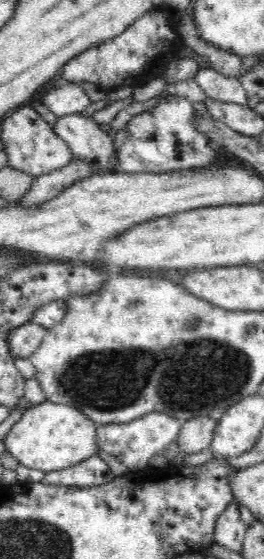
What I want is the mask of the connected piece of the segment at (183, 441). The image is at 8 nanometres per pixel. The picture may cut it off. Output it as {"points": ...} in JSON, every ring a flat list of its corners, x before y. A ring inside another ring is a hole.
{"points":[[209,416,187,418,187,422,181,426,177,439,180,453,185,456,210,449,216,424,217,421]]}

